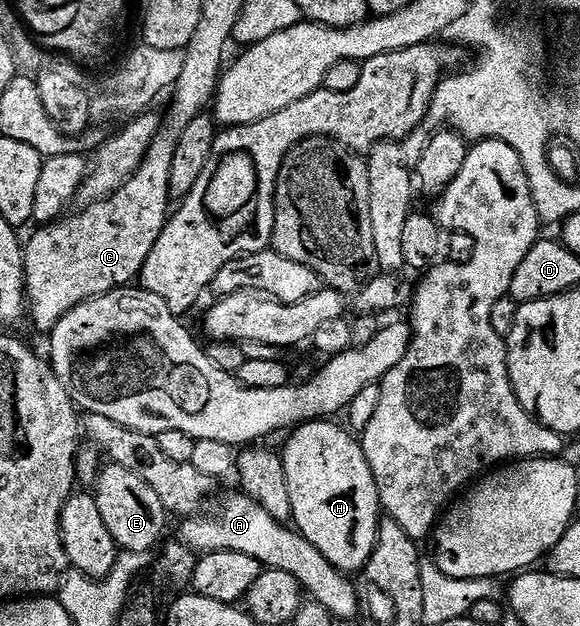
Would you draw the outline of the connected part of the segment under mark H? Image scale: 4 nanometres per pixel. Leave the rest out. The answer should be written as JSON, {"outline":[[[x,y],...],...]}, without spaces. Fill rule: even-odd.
{"outline":[[[336,421],[299,424],[289,434],[293,435],[282,450],[282,458],[290,485],[291,522],[295,530],[326,557],[331,567],[345,573],[360,573],[375,551],[382,508],[361,440],[341,427]]]}

